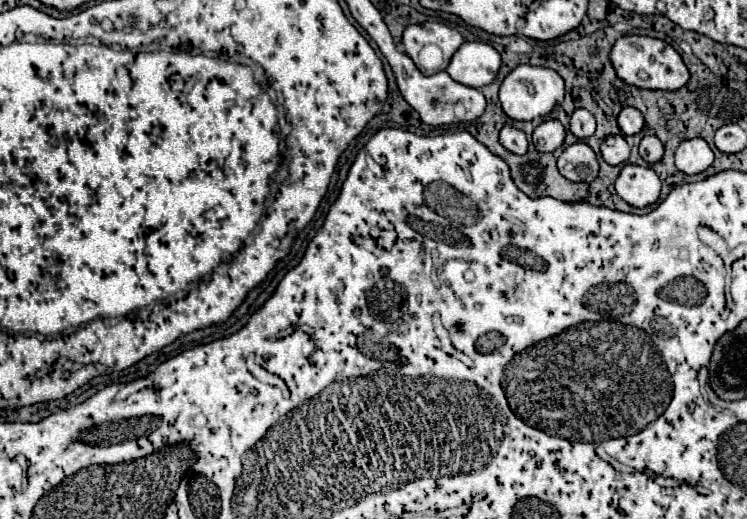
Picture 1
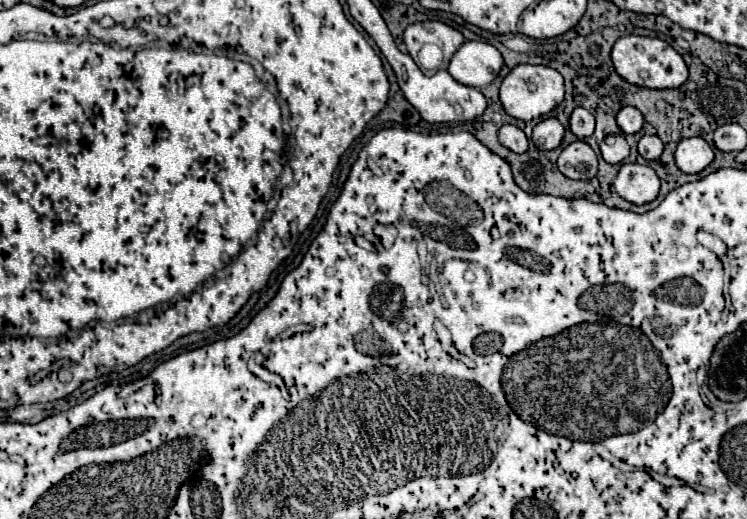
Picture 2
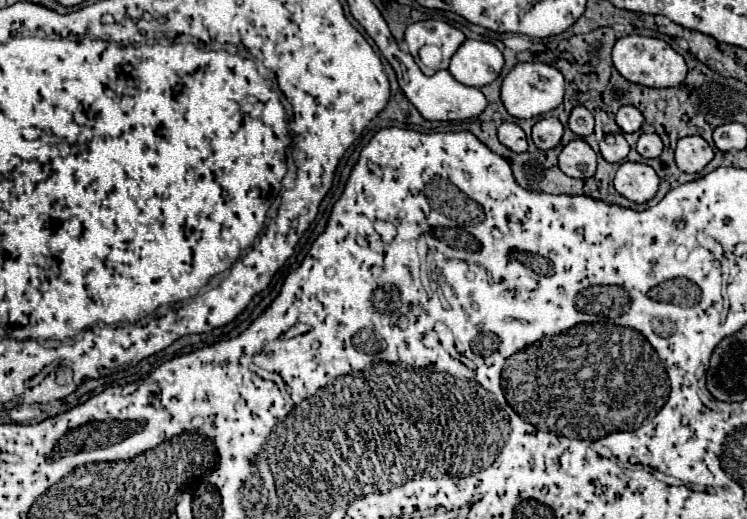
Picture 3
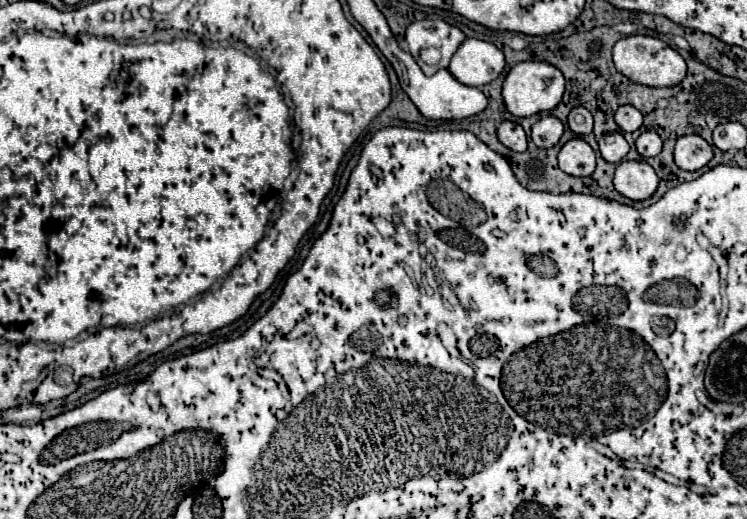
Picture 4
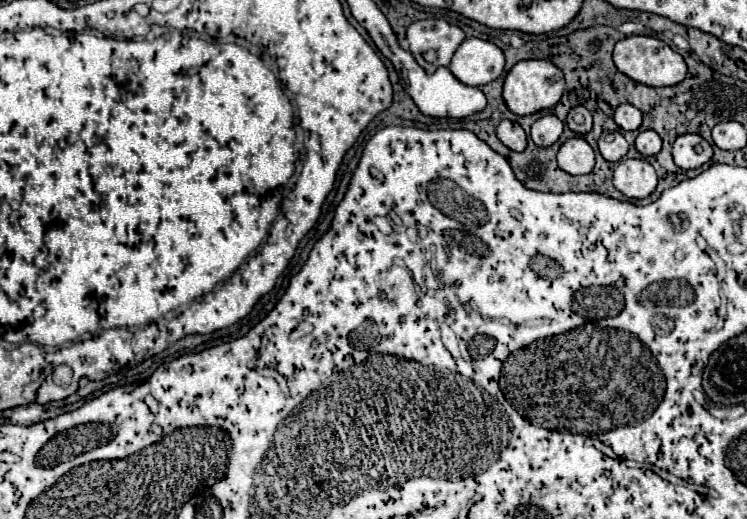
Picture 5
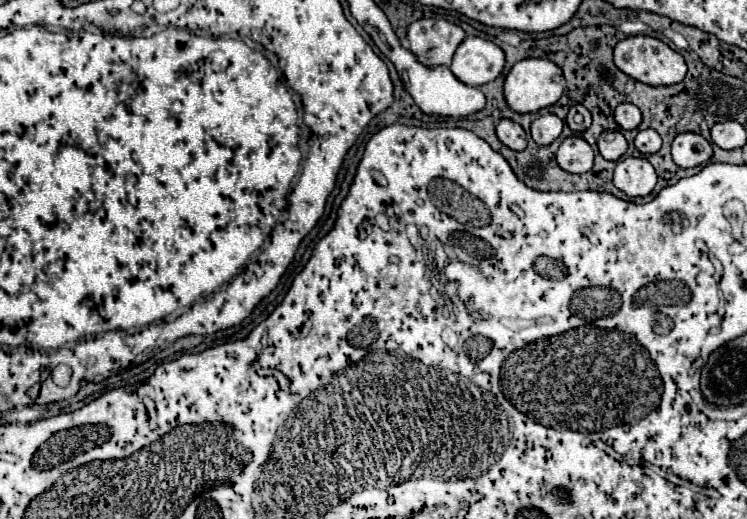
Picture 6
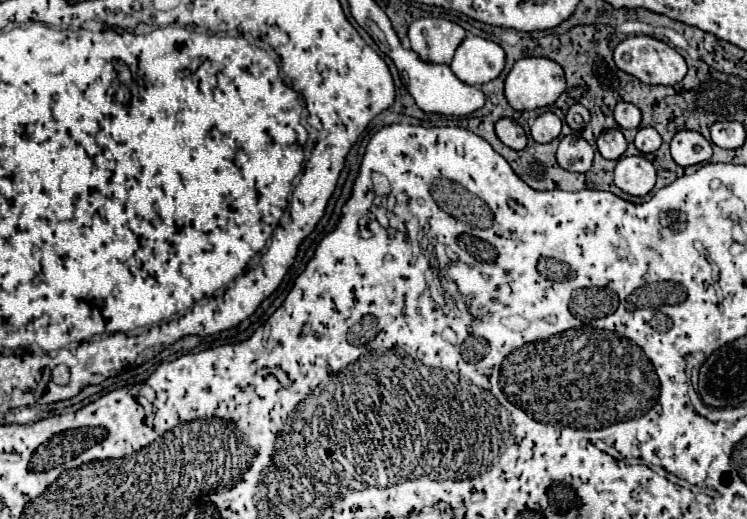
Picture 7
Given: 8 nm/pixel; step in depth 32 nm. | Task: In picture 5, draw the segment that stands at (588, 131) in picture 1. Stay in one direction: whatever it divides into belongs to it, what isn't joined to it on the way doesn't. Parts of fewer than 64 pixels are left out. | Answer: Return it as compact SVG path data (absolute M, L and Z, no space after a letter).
M574 106L570 112L568 112L568 118L566 118L566 124L572 132L584 136L592 130L592 114L584 108L584 106Z

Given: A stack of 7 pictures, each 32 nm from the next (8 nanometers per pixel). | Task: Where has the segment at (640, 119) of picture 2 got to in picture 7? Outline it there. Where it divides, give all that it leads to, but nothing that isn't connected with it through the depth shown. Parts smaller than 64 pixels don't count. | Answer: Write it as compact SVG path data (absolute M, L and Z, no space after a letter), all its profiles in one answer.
M620 102L614 108L614 120L620 128L638 128L640 124L640 110L634 104Z

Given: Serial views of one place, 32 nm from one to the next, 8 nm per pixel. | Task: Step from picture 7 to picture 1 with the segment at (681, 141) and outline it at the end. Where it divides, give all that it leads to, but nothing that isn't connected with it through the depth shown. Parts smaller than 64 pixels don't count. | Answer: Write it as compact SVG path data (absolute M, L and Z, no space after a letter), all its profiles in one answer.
M702 138L684 140L676 150L676 168L684 174L700 174L710 168L714 154Z

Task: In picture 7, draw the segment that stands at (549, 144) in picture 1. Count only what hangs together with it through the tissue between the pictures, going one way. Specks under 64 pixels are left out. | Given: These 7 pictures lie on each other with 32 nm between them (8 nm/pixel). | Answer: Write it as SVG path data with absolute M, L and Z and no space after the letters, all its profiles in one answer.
M544 112L532 122L530 134L538 144L548 144L560 136L560 128L562 128L560 118L552 112Z

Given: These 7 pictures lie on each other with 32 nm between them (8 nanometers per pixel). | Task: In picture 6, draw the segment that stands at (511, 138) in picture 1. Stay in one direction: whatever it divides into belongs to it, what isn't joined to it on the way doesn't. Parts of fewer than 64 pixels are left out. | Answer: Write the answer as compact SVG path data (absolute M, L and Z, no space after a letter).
M500 120L496 126L496 134L502 144L506 144L510 150L522 152L526 148L526 134L524 128L512 120Z

